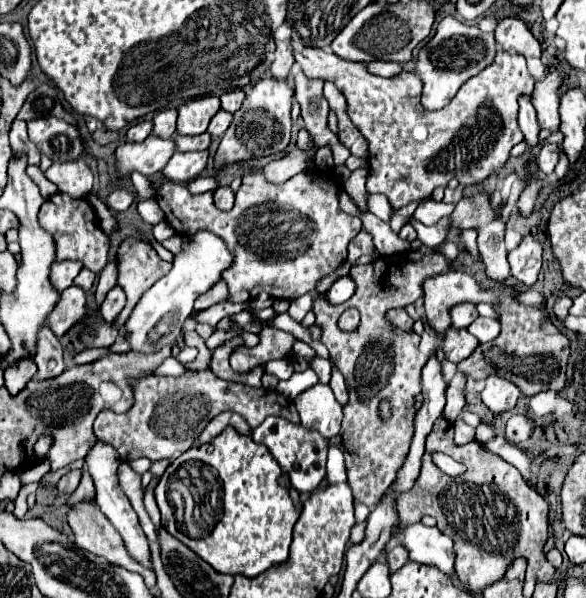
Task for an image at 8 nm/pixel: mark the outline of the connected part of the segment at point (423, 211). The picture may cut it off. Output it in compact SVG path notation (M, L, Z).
M425 200L417 206L415 210L415 220L419 220L425 226L433 226L437 224L441 218L449 216L453 212L453 204L445 204L445 202L433 202L433 200Z

